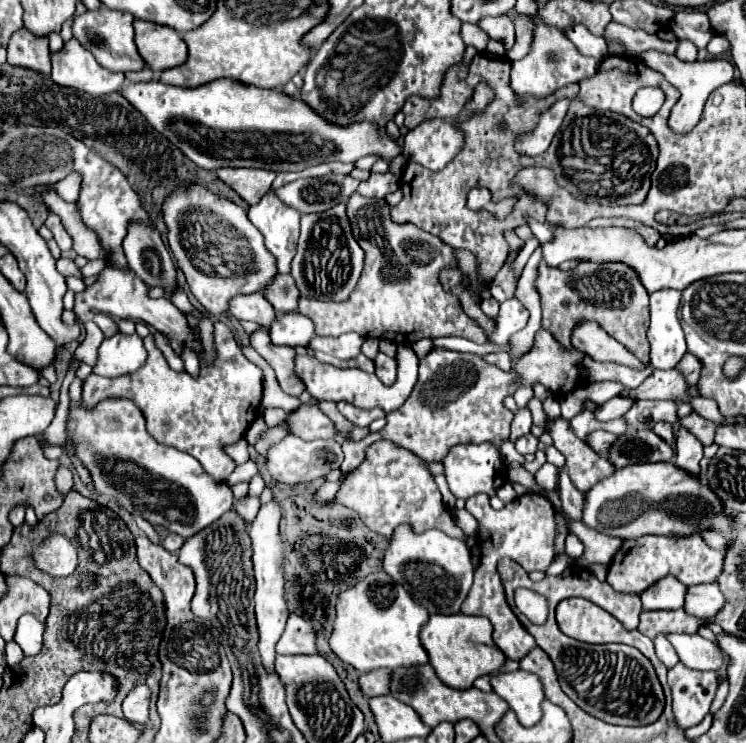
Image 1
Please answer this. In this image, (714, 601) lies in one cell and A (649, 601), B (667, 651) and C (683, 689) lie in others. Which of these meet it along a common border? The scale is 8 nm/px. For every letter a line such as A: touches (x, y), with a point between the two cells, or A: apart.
A: touches (684, 597)
B: apart
C: apart

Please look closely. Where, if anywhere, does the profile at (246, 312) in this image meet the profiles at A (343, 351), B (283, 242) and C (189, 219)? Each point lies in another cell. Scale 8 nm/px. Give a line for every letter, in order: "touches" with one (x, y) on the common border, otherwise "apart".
A: apart
B: apart
C: touches (236, 295)

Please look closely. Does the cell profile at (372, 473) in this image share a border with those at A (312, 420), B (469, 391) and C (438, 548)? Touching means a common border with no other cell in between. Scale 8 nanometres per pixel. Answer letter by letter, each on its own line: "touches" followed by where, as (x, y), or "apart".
A: apart
B: touches (391, 441)
C: touches (425, 531)

